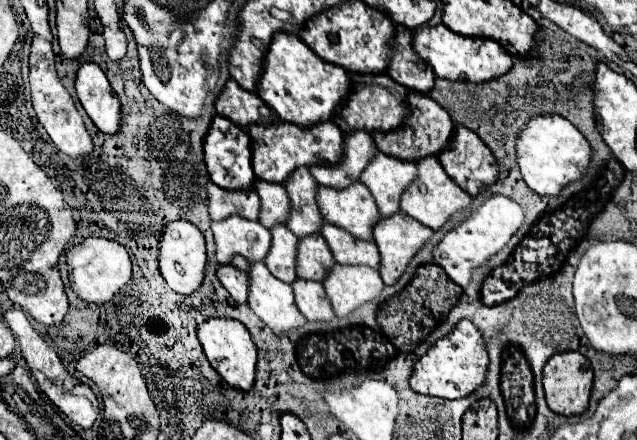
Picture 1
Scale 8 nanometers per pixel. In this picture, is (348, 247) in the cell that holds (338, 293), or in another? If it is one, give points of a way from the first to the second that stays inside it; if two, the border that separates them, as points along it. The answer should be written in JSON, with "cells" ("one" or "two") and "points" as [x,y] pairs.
{"cells":"two","points":[[336,264],[342,264],[345,266],[368,266],[369,268],[373,268],[374,271],[379,271]]}

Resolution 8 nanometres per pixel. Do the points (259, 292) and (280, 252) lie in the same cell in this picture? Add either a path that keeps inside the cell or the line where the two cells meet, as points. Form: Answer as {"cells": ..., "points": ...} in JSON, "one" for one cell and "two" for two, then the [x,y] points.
{"cells":"two","points":[[264,261],[265,266],[275,278],[291,285]]}

